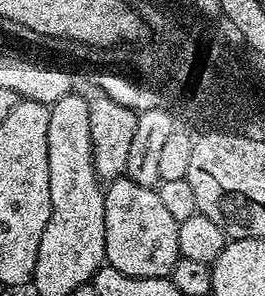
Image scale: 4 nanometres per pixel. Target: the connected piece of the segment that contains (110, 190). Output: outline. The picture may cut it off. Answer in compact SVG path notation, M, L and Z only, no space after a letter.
M126 179L112 180L105 192L105 258L108 266L132 279L169 276L179 253L179 229L175 217L159 202L156 190Z

